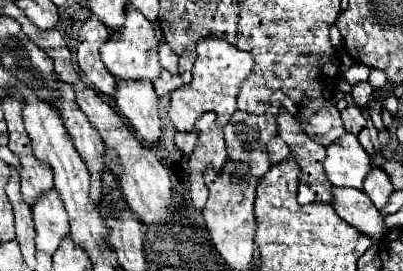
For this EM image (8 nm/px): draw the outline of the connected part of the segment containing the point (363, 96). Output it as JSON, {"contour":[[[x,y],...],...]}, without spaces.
{"contour":[[[365,81],[365,83],[357,83],[357,85],[353,87],[353,91],[351,91],[351,95],[353,95],[353,99],[355,99],[357,105],[367,105],[373,93],[375,93],[375,89],[373,89],[367,81]]]}

